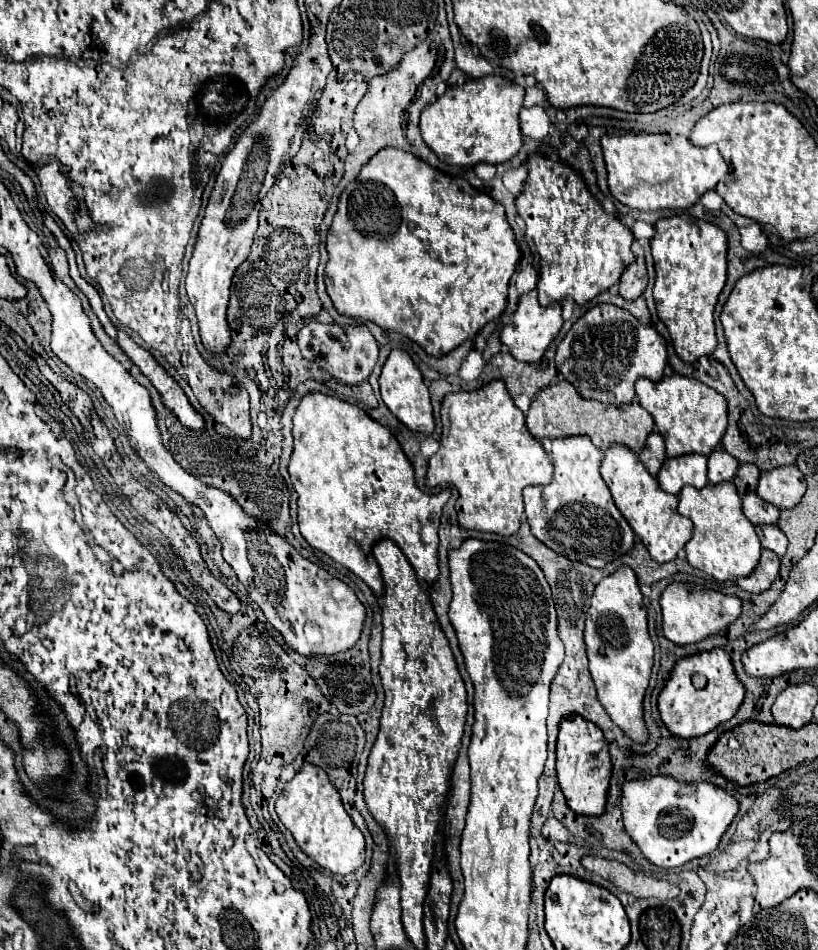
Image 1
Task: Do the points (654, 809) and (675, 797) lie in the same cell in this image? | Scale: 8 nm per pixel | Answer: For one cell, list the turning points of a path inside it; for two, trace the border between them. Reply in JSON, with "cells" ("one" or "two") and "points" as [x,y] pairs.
{"cells":"one","points":[[664,799]]}

